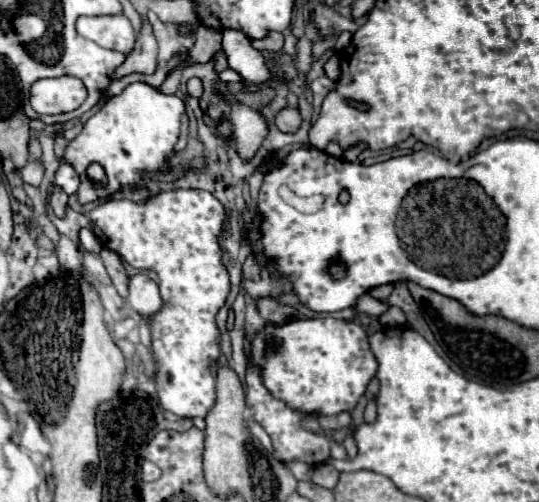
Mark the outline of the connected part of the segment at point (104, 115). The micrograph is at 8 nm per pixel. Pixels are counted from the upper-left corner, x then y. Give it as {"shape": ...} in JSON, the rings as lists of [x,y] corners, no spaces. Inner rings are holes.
{"shape":[[[145,82],[129,84],[119,96],[109,98],[101,110],[85,122],[81,134],[77,134],[65,148],[65,162],[71,164],[81,178],[77,202],[99,202],[117,194],[123,186],[129,186],[131,190],[141,188],[143,172],[169,172],[167,160],[173,158],[173,146],[179,136],[183,114],[185,104],[179,96],[163,94]],[[91,162],[99,162],[105,168],[109,176],[107,188],[95,188],[87,180],[85,170]]]}

